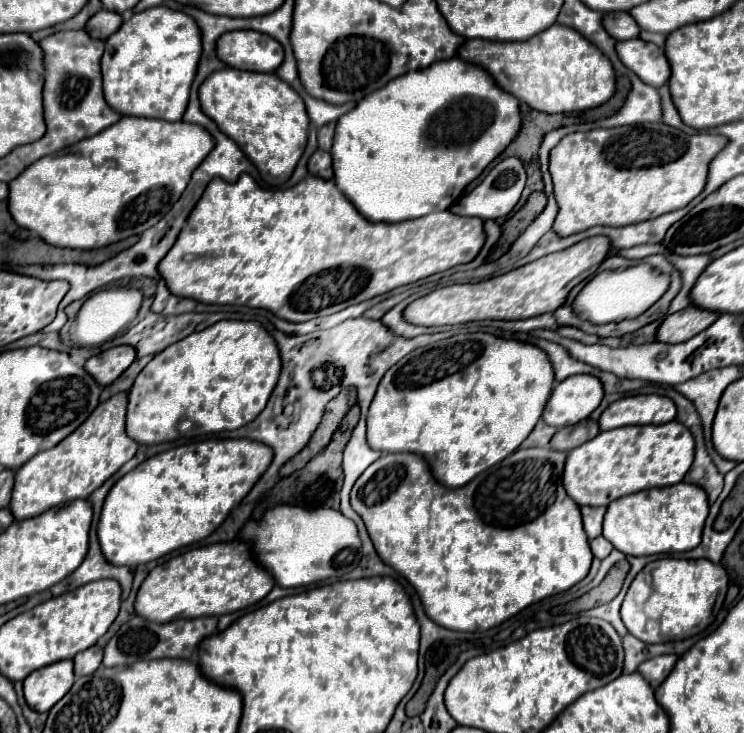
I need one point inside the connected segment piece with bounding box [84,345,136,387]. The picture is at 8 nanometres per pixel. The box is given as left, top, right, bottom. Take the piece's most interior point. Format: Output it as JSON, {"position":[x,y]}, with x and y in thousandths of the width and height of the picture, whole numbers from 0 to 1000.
{"position":[144,499]}

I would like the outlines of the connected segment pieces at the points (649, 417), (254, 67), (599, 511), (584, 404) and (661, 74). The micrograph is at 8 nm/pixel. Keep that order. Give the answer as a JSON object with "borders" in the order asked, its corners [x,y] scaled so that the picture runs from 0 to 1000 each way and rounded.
{"borders":[[[[847,539],[825,547],[806,569],[806,585],[828,585],[841,580],[898,577],[909,569],[909,553],[890,539]]],[[[347,42],[301,45],[290,61],[293,78],[317,94],[368,100],[382,83],[379,61]]],[[[782,692],[782,716],[790,735],[809,730],[809,708],[815,694],[812,692]]],[[[769,512],[753,520],[737,544],[728,572],[742,583],[774,580],[793,569],[812,542],[809,520],[798,512]]],[[[847,53],[833,56],[828,61],[831,78],[844,94],[849,94],[863,111],[871,111],[871,116],[890,119],[901,108],[901,86],[895,80],[895,72],[890,64],[863,56],[863,53]]]]}

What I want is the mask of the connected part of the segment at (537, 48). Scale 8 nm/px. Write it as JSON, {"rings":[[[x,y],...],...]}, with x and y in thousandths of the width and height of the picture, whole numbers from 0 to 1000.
{"rings":[[[745,31],[726,48],[696,59],[629,53],[616,78],[659,97],[667,113],[715,149],[731,154],[788,151],[815,141],[828,124],[828,100],[817,78],[769,37]]]}

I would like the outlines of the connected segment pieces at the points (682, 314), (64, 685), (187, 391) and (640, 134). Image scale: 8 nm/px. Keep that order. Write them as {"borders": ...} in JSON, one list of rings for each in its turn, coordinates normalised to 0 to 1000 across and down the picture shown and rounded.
{"borders":[[[[925,416],[922,422],[898,430],[887,449],[882,462],[884,465],[898,465],[898,468],[909,468],[909,465],[925,465],[925,460],[933,460],[935,454],[946,452],[952,443],[957,443],[957,438],[962,438],[965,427],[962,424],[952,424],[935,416]]],[[[75,902],[59,913],[43,915],[32,926],[32,954],[40,967],[62,973],[67,970],[97,937],[99,915],[97,902]]],[[[315,435],[293,438],[277,446],[274,452],[258,454],[237,465],[234,471],[223,473],[220,479],[207,484],[204,492],[188,506],[172,539],[175,547],[169,566],[169,588],[185,604],[204,607],[234,602],[253,588],[255,596],[263,596],[277,591],[320,585],[355,561],[363,536],[374,520],[374,509],[376,509],[376,482],[371,465],[360,457],[360,452],[349,441]]],[[[895,168],[882,171],[847,171],[825,176],[796,176],[788,181],[766,181],[742,203],[739,236],[745,247],[745,269],[753,282],[745,302],[745,315],[753,321],[772,321],[798,307],[849,307],[887,296],[890,291],[922,282],[938,269],[952,244],[954,220],[976,201],[978,190],[970,184],[938,181],[922,184]]]]}

